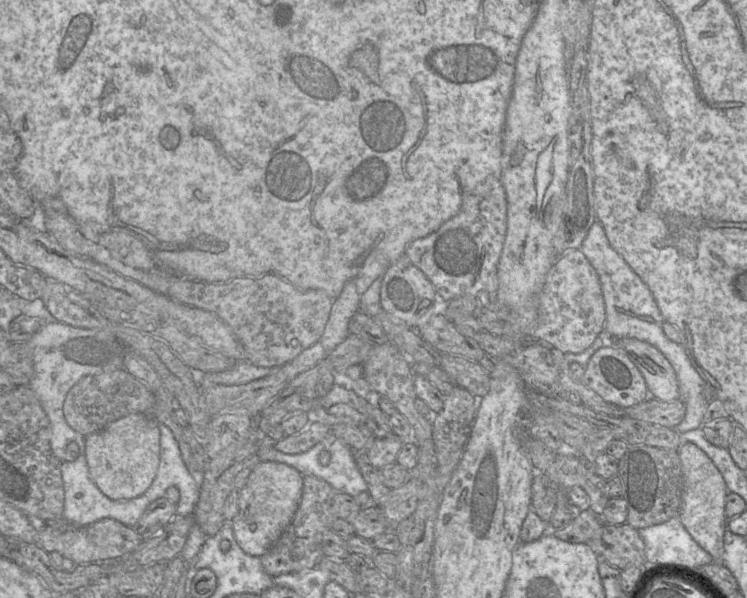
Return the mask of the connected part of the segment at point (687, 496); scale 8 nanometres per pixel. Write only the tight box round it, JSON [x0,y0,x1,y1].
[679,442,729,562]

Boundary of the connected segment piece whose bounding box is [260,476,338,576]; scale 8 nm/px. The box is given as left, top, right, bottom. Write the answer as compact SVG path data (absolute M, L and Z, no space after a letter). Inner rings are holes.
M303 476L301 500L291 523L276 543L260 556L262 567L268 575L277 576L317 567L325 556L321 548L323 533L331 530L338 518L332 512L332 498L337 492L320 478Z

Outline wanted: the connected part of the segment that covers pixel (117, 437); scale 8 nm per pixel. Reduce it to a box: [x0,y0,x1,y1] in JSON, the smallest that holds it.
[85,413,160,500]

